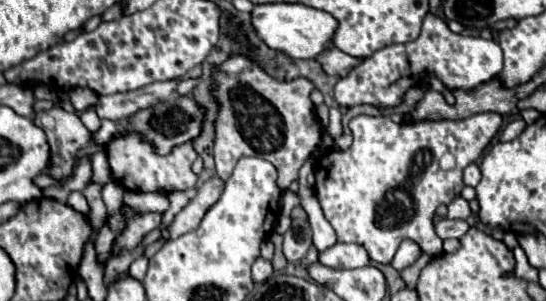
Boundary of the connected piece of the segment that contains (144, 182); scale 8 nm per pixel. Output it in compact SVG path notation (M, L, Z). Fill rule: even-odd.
M129 134L123 138L111 140L111 144L107 146L107 156L113 170L113 178L117 178L117 184L133 192L187 190L187 188L193 188L197 182L197 176L191 172L191 164L197 158L191 142L177 146L169 156L159 156L153 152L151 144L143 142L137 134Z

